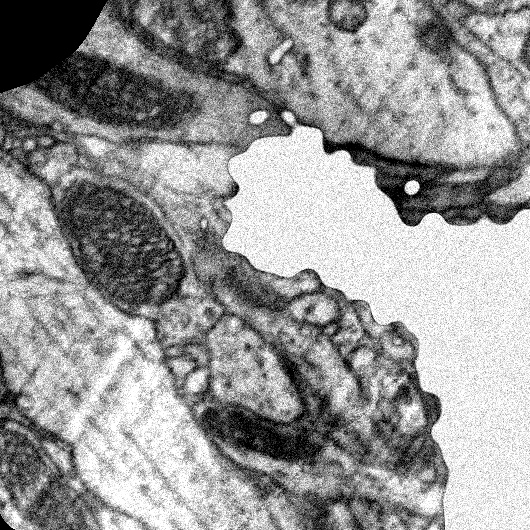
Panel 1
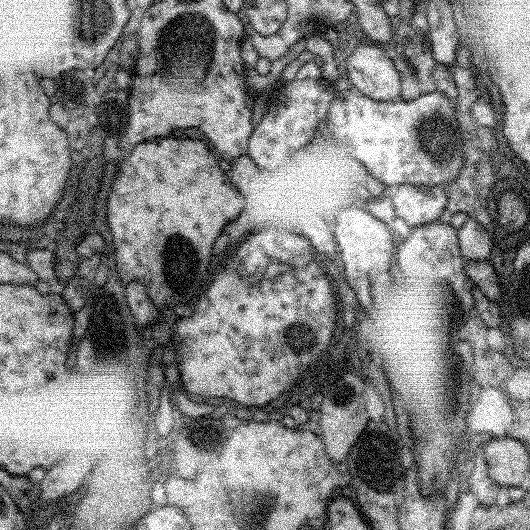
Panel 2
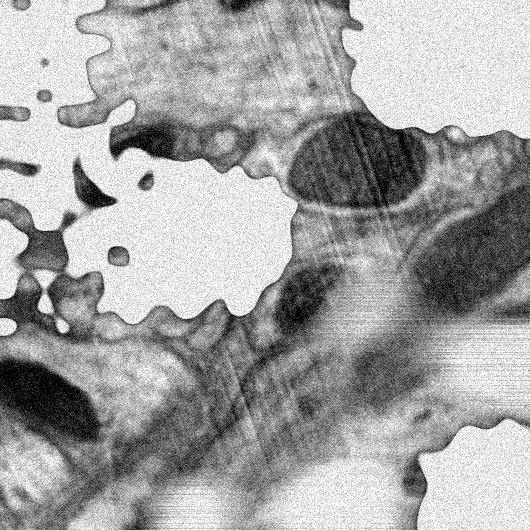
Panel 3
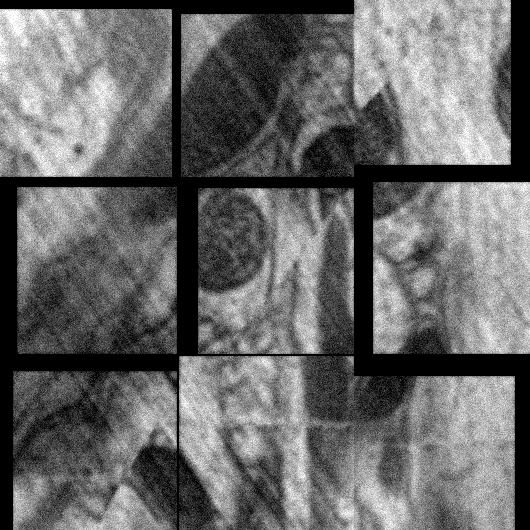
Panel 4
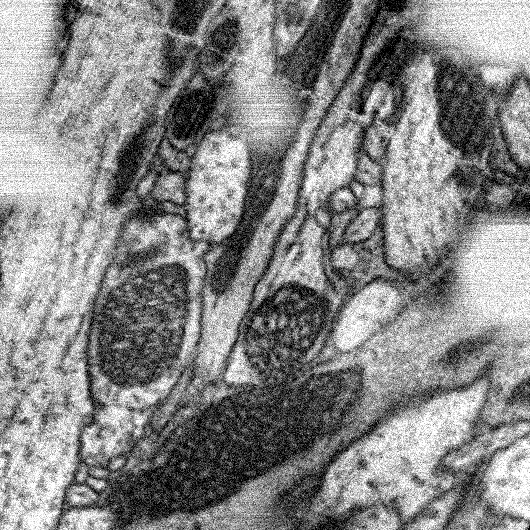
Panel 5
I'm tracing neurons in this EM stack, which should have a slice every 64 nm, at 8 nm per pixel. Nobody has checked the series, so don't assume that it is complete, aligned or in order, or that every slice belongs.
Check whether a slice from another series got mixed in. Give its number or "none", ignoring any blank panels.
2

